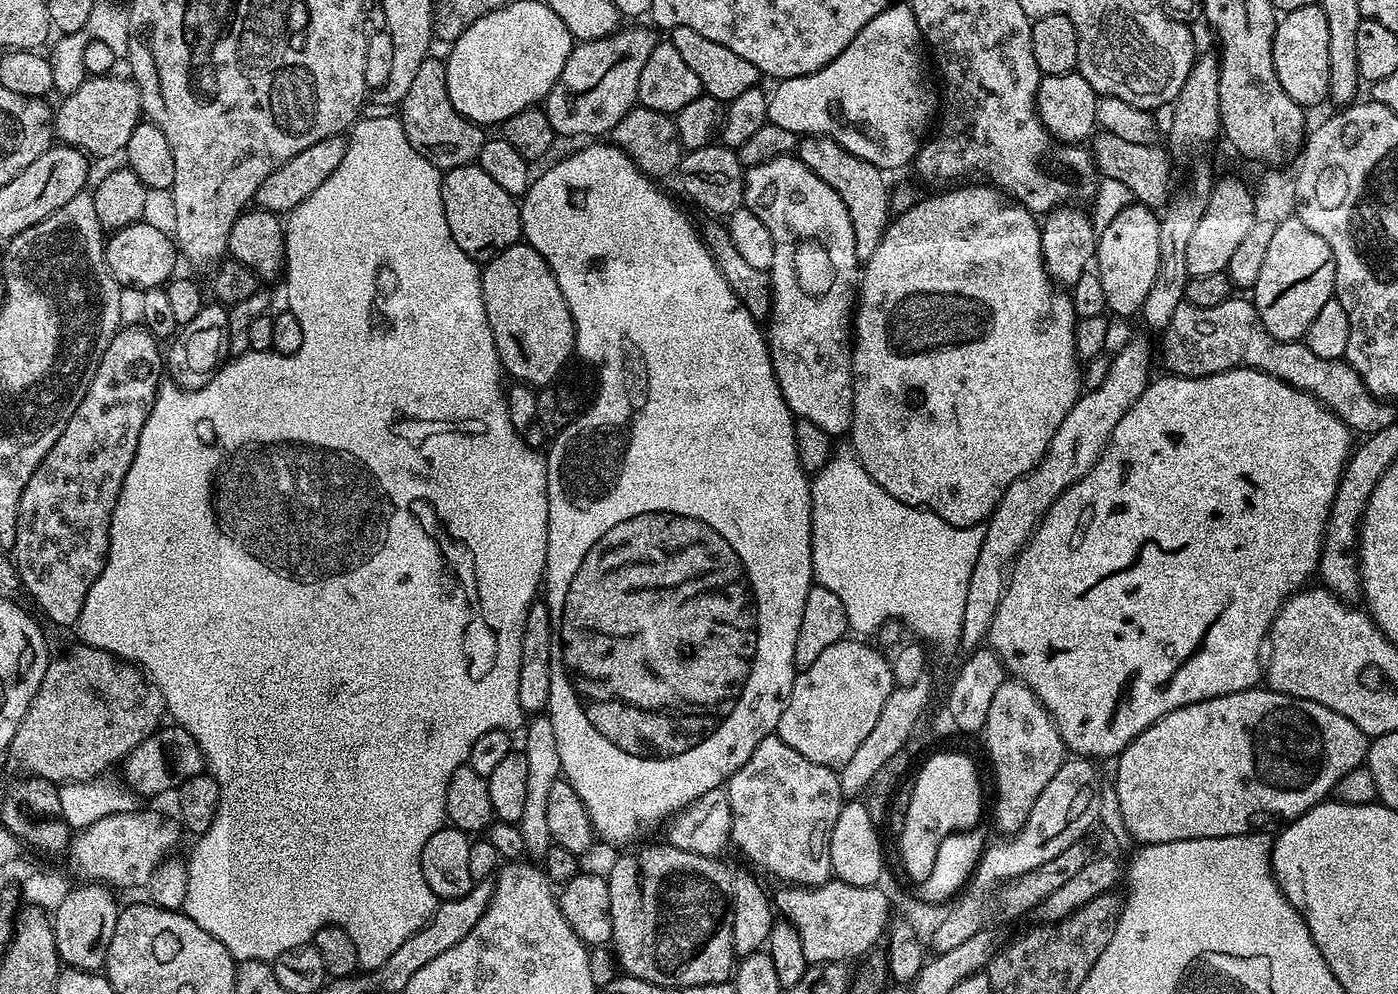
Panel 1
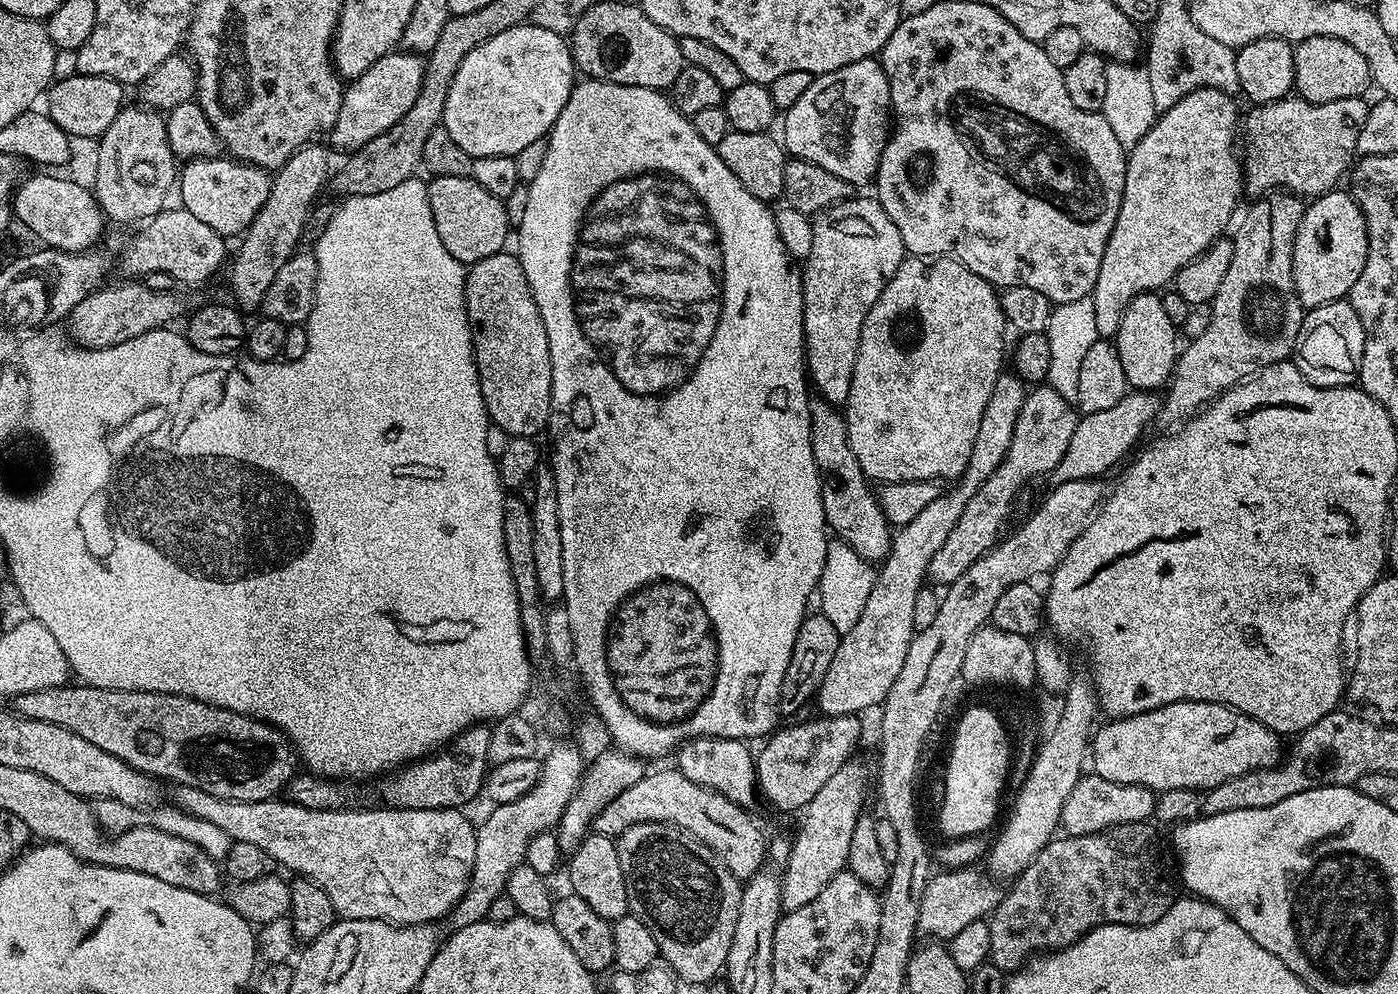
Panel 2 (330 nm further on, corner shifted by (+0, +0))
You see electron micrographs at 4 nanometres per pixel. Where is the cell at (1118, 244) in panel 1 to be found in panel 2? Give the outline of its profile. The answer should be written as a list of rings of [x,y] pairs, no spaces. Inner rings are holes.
[[[1152,290],[1137,292],[1136,297],[1129,302],[1114,337],[1115,346],[1120,351],[1120,360],[1124,363],[1126,378],[1136,390],[1160,390],[1164,383],[1165,387],[1178,361],[1177,325],[1176,328],[1172,325],[1172,316],[1167,306],[1156,296],[1159,295]]]

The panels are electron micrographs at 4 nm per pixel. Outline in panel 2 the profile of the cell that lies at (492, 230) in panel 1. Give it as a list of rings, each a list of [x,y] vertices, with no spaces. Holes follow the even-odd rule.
[[[433,175],[428,184],[428,197],[438,226],[438,234],[450,254],[458,258],[465,266],[477,264],[482,258],[490,258],[496,252],[505,251],[508,240],[508,210],[505,201],[498,199],[490,190],[486,190],[471,176],[438,176]]]

